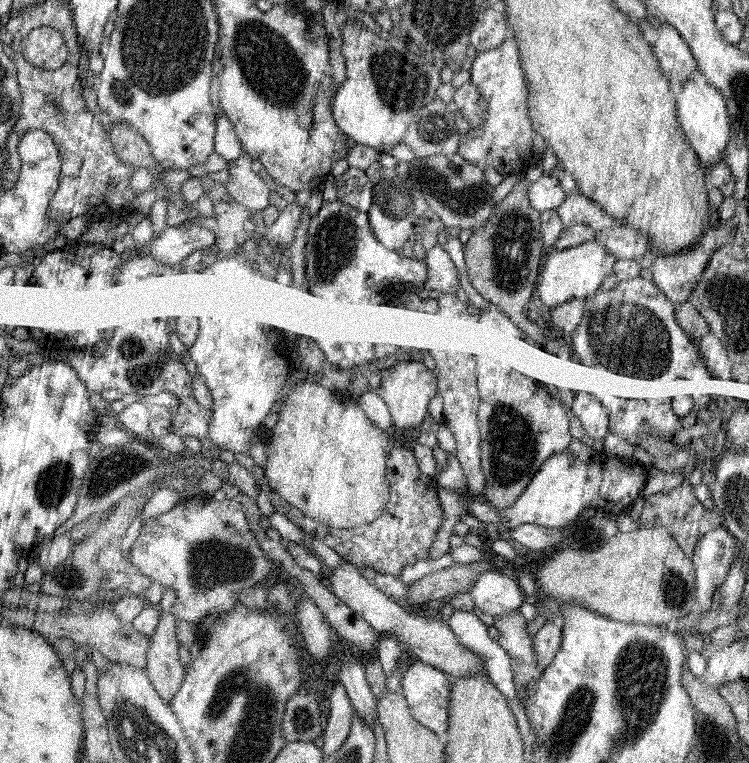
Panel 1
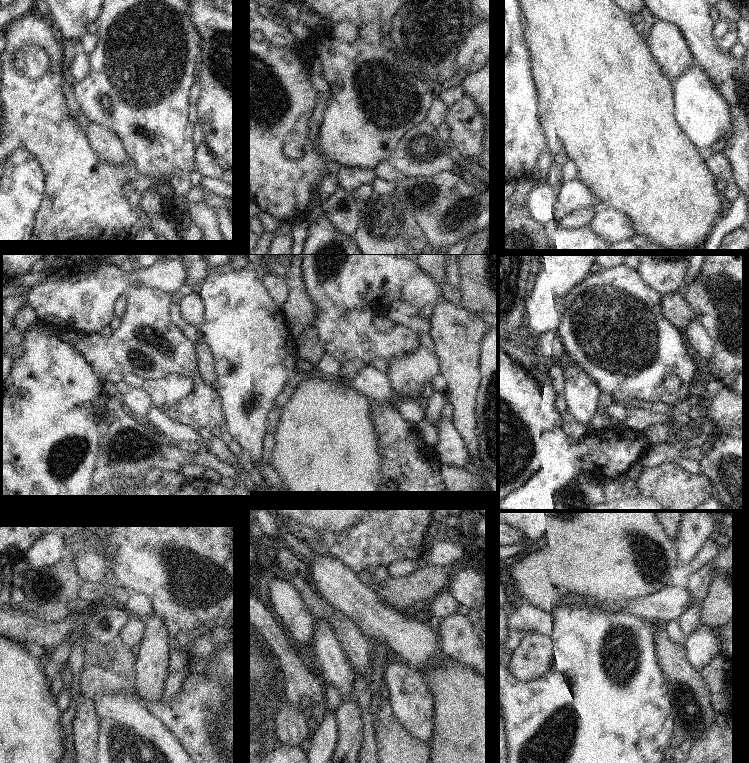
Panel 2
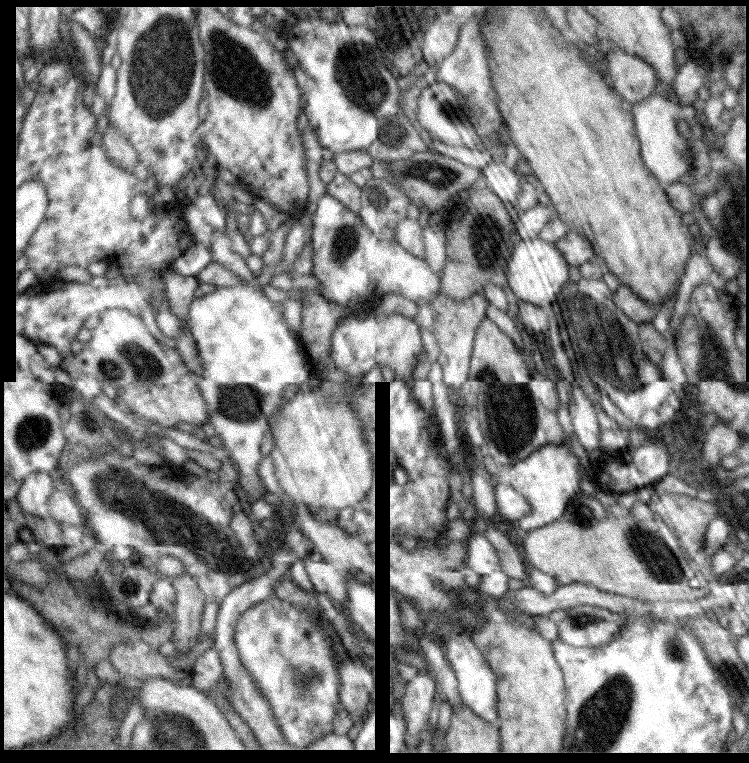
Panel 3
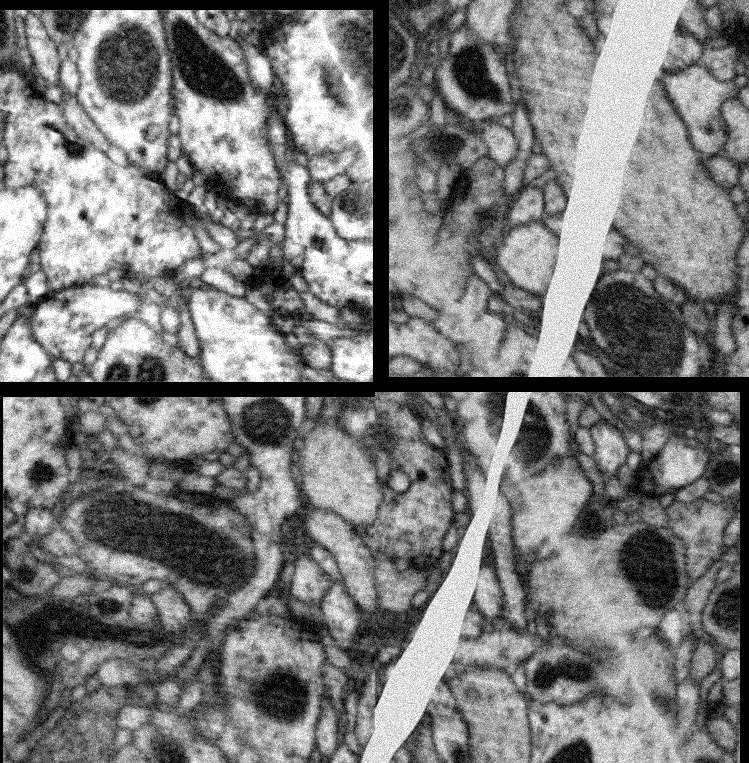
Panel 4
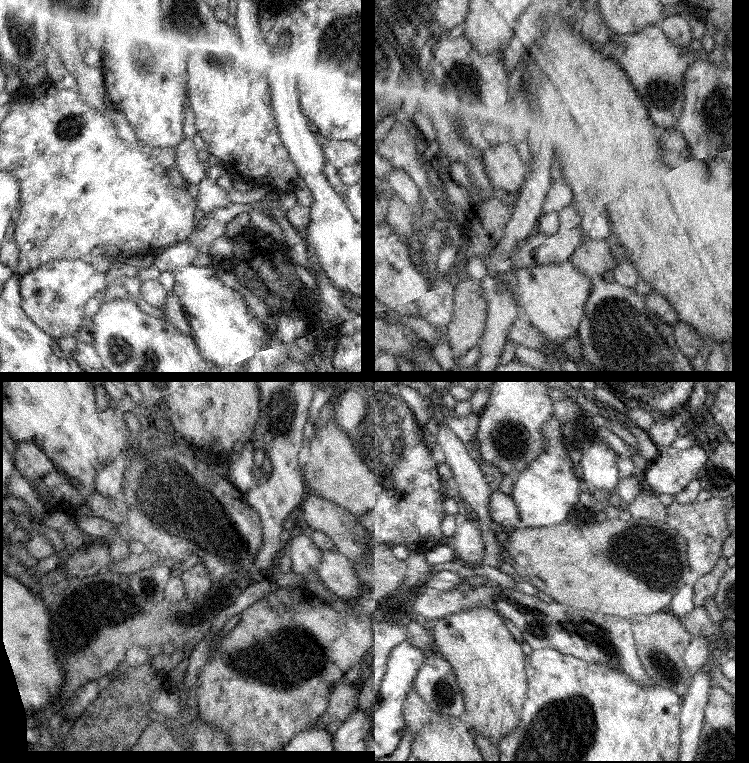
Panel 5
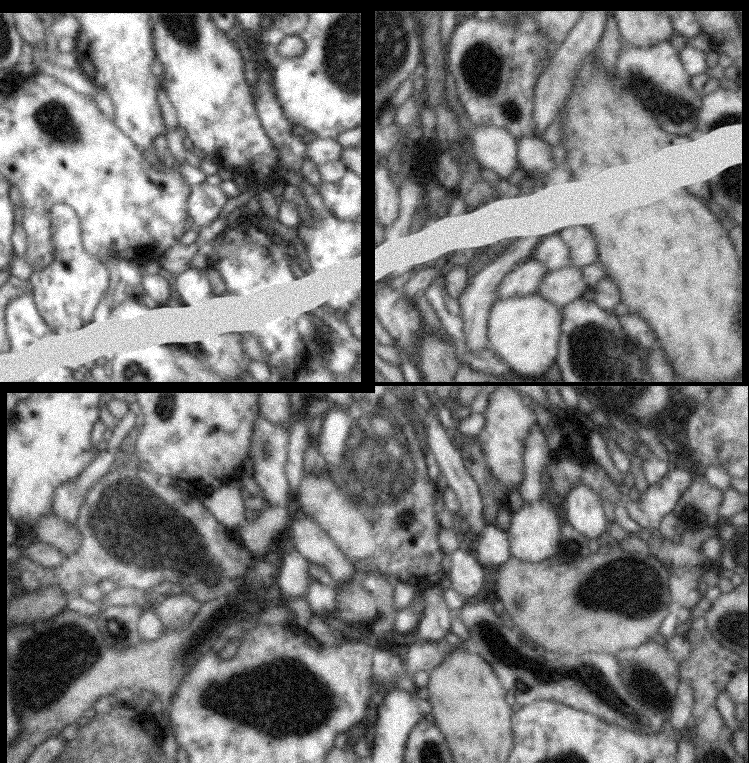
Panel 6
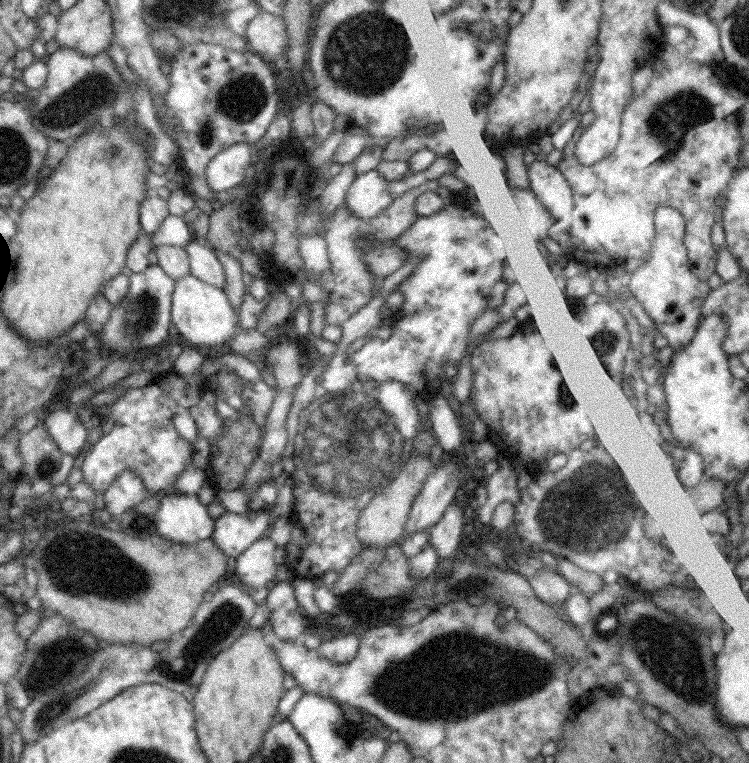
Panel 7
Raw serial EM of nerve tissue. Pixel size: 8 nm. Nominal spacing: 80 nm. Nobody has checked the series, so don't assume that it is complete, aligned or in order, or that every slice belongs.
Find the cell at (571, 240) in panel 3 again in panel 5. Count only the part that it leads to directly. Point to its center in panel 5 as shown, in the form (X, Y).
(592, 258)

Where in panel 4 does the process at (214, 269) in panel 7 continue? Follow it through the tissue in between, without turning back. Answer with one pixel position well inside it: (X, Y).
(529, 206)

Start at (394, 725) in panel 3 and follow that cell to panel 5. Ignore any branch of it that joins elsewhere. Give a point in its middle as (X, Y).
(351, 734)

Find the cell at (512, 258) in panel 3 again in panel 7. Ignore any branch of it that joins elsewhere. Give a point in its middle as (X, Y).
(200, 312)

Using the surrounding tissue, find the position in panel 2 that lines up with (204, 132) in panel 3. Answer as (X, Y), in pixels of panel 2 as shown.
(193, 119)

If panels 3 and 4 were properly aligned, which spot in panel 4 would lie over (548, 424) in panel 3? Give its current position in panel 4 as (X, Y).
(569, 440)

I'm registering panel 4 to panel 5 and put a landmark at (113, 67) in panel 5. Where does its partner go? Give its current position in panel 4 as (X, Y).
(92, 79)

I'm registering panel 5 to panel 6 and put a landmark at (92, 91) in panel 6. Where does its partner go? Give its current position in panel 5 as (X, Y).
(116, 104)

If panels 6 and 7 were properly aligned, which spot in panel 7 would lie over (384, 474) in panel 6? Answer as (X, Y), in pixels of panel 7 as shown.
(342, 461)

